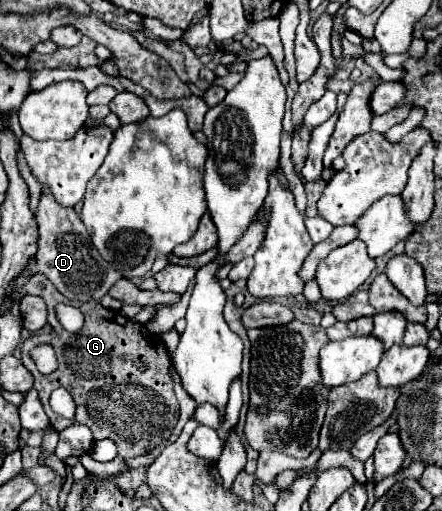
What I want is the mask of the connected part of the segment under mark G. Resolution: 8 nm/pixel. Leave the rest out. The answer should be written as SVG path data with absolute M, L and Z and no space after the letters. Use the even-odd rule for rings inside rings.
M34 276L22 286L20 294L34 294L40 296L46 302L48 308L48 324L52 328L50 334L40 336L38 340L26 340L20 344L22 352L22 364L32 372L34 376L34 388L40 394L40 400L44 404L44 410L50 418L50 424L62 432L64 428L80 422L86 424L94 438L108 438L118 446L120 458L134 458L148 454L156 446L168 442L172 436L172 430L178 422L180 410L178 400L174 396L174 378L170 374L170 354L162 342L162 338L150 330L146 330L142 324L128 320L120 312L104 308L100 302L76 302L62 296L46 278ZM58 302L72 304L84 314L84 328L76 334L66 332L54 314L54 306ZM40 344L52 344L56 358L58 358L58 370L54 374L40 374L36 370L36 364L28 356L28 350ZM58 386L64 386L70 390L74 404L76 404L76 416L74 420L66 420L52 412L48 398L52 390Z

